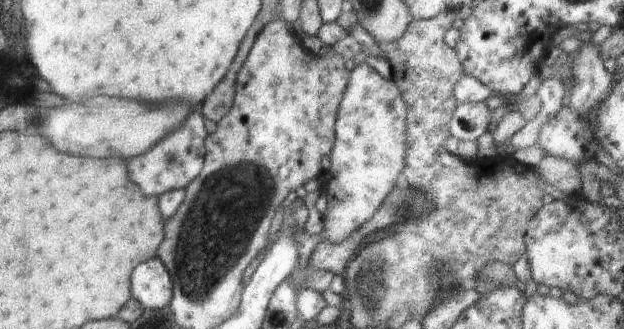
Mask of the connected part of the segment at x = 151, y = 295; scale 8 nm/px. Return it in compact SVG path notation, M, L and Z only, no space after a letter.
M157 256L133 268L130 291L144 309L165 308L173 298L173 284L165 265Z

